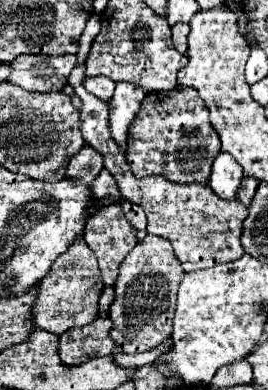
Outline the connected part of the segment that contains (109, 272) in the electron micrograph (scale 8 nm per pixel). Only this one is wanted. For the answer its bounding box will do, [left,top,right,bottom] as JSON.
[84,203,138,285]

